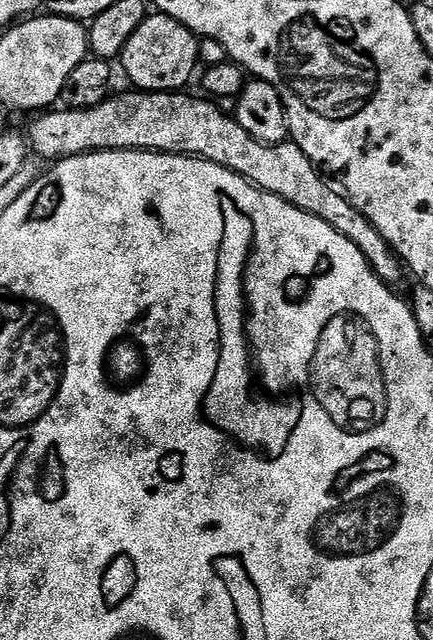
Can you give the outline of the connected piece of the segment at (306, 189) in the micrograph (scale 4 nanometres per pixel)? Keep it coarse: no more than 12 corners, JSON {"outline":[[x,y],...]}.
{"outline":[[130,89],[50,109],[28,143],[206,159],[332,225],[383,283],[402,260],[292,141],[256,141],[217,102]]}

